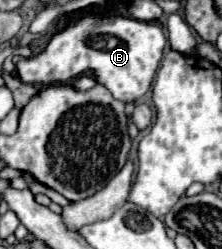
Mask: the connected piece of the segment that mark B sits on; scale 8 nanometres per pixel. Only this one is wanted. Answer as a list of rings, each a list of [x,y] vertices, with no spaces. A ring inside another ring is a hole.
[[[85,16],[57,32],[39,56],[19,60],[17,76],[25,84],[53,84],[73,80],[85,70],[93,70],[97,82],[117,100],[135,102],[151,88],[165,44],[167,38],[155,22],[141,22],[123,16]]]

